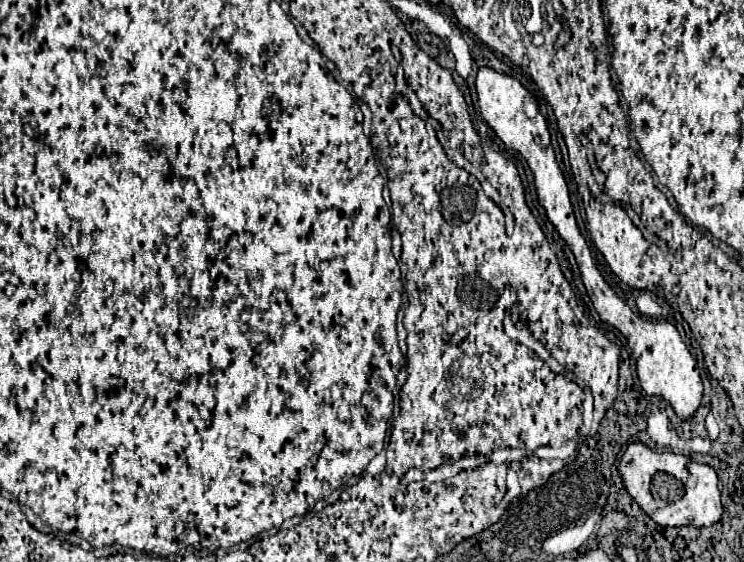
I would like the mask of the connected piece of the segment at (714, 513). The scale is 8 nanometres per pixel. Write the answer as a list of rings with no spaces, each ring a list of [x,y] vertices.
[[[631,442],[619,462],[619,474],[631,498],[661,526],[711,526],[723,514],[717,474],[707,464],[673,452],[655,452],[641,442]]]

